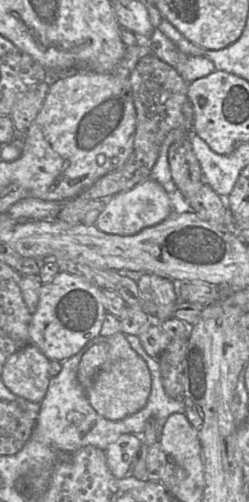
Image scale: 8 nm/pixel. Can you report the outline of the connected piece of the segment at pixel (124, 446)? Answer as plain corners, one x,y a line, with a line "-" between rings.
122,434
106,451
107,465
116,478
130,475
130,468
141,446
142,437
134,434

